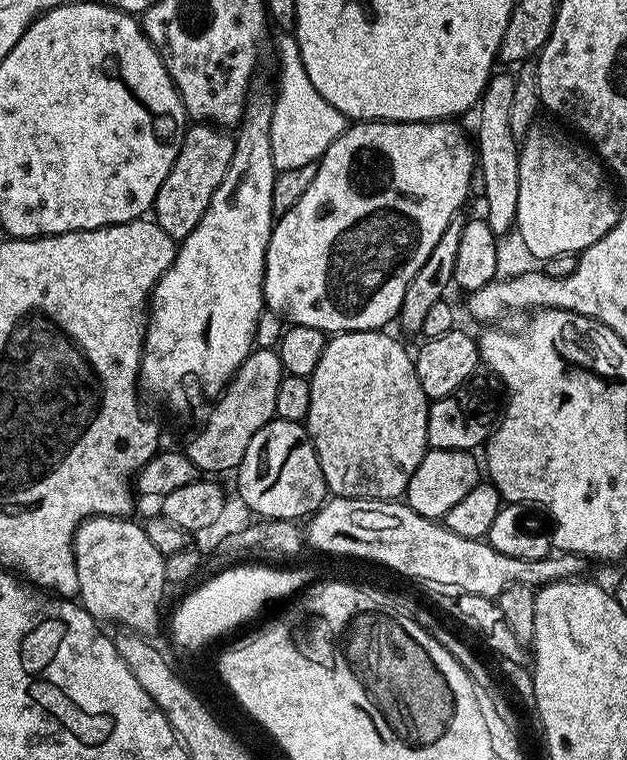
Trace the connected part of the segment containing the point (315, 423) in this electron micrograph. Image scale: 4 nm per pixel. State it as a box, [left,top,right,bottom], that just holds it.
[306,330,428,500]

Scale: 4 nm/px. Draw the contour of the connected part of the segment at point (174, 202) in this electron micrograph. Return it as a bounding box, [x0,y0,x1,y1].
[154,122,235,240]

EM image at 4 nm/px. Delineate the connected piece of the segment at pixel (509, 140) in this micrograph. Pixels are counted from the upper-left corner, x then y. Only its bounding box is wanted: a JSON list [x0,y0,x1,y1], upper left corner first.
[474,70,520,238]

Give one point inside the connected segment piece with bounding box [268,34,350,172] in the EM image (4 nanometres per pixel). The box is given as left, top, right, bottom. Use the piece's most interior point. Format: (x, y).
(304, 125)

